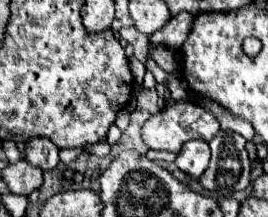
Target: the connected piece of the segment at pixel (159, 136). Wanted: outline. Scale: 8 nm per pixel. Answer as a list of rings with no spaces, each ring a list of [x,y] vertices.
[[[185,100],[175,102],[171,108],[161,110],[159,114],[151,116],[141,130],[143,140],[151,150],[167,150],[173,154],[177,154],[187,140],[199,138],[199,140],[209,142],[209,140],[213,140],[213,136],[217,136],[217,132],[219,132],[217,118],[213,114],[209,114],[205,108],[201,108],[193,102],[185,102]]]

